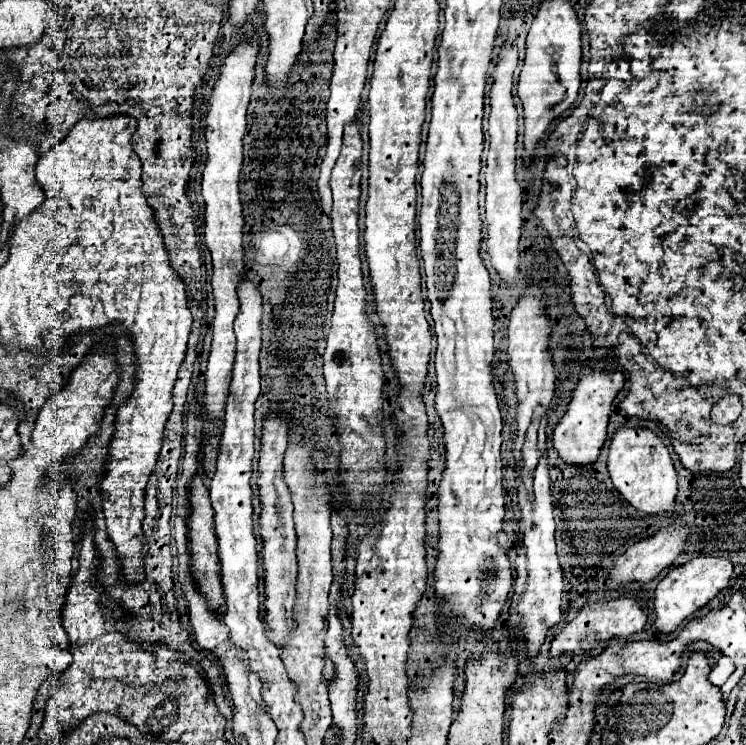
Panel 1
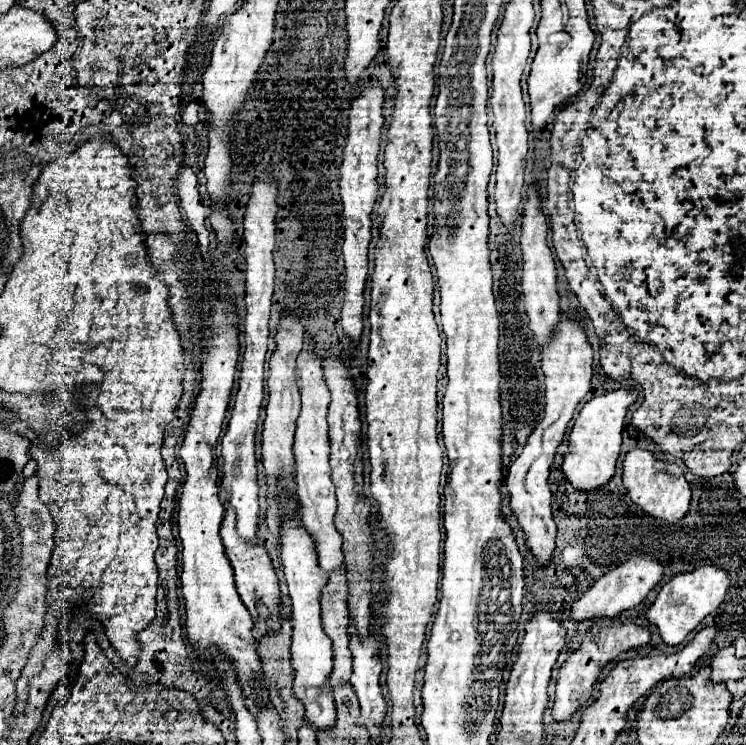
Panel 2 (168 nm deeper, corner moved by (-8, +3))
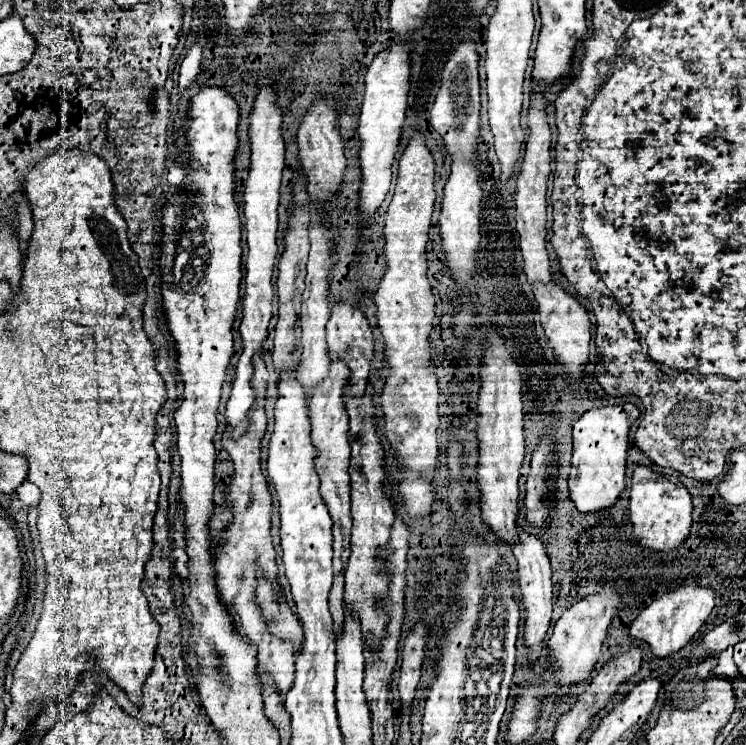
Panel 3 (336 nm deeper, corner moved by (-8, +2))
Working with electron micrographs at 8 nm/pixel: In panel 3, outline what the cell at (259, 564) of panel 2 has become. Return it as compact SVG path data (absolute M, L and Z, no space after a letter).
M262 354L254 358L254 376L252 376L252 386L256 386L256 410L252 410L252 426L240 436L232 438L232 434L222 436L222 444L228 450L232 462L234 462L234 478L232 484L226 490L226 498L232 504L234 510L234 520L222 534L220 546L214 550L216 562L216 588L220 594L220 600L224 602L228 614L232 614L236 630L240 630L240 636L256 646L258 652L258 676L262 674L272 674L272 680L276 682L276 690L280 694L280 700L284 700L286 692L292 688L294 682L294 652L292 644L288 642L278 642L268 632L266 620L260 612L260 606L256 602L256 576L254 570L256 566L262 566L268 578L276 576L276 562L274 562L274 544L272 544L272 494L268 490L266 476L262 474L260 468L260 446L262 438L266 434L266 382L268 382L268 370L264 366Z

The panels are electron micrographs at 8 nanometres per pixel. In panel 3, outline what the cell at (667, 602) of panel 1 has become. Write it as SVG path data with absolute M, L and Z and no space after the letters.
M682 586L674 592L662 594L650 606L644 608L630 626L630 638L646 642L654 656L666 658L668 654L678 652L680 648L684 648L692 640L692 636L706 622L712 608L714 608L714 592L710 588Z

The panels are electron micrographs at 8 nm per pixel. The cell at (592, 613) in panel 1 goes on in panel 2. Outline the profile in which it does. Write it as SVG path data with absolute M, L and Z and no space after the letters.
M620 623L620 625L610 625L606 627L606 631L600 631L600 625L592 627L580 647L576 651L570 651L566 655L566 661L560 667L560 675L556 681L556 699L554 699L554 721L566 721L570 719L570 715L574 711L578 711L580 707L588 705L588 699L592 697L592 685L598 679L598 671L612 659L616 659L616 655L620 655L622 651L628 649L638 649L642 645L646 645L650 639L650 631L648 627L642 625L634 625L634 623Z

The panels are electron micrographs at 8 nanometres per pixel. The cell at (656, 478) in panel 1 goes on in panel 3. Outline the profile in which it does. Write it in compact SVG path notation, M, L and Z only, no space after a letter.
M636 466L632 476L630 494L630 522L634 526L636 540L656 552L668 554L684 544L692 526L692 500L682 484L674 484L646 466Z

